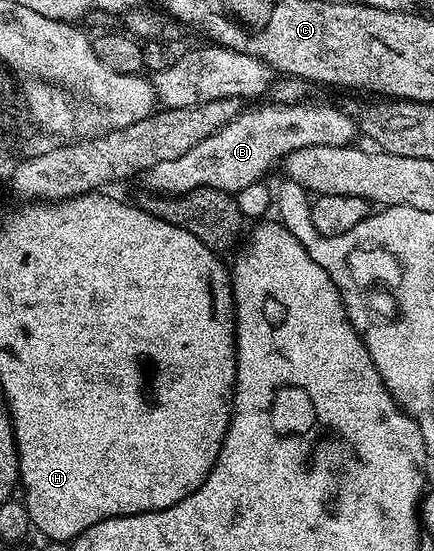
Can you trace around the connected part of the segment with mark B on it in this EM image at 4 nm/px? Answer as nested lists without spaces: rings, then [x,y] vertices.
[[[305,99],[289,105],[256,103],[253,109],[245,108],[222,128],[214,131],[178,159],[166,159],[147,170],[148,185],[156,195],[179,195],[195,189],[217,189],[240,195],[243,189],[251,190],[272,168],[279,166],[290,151],[302,147],[338,147],[351,145],[357,139],[358,125],[348,118],[344,109],[328,101]]]

